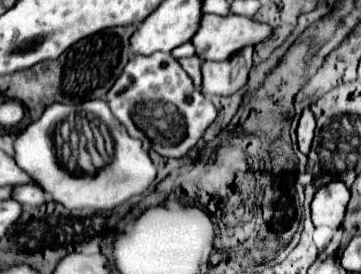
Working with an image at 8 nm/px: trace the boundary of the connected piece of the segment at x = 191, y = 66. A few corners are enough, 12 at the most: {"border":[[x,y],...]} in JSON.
{"border":[[196,56],[178,60],[184,72],[198,86],[200,76],[200,60]]}

